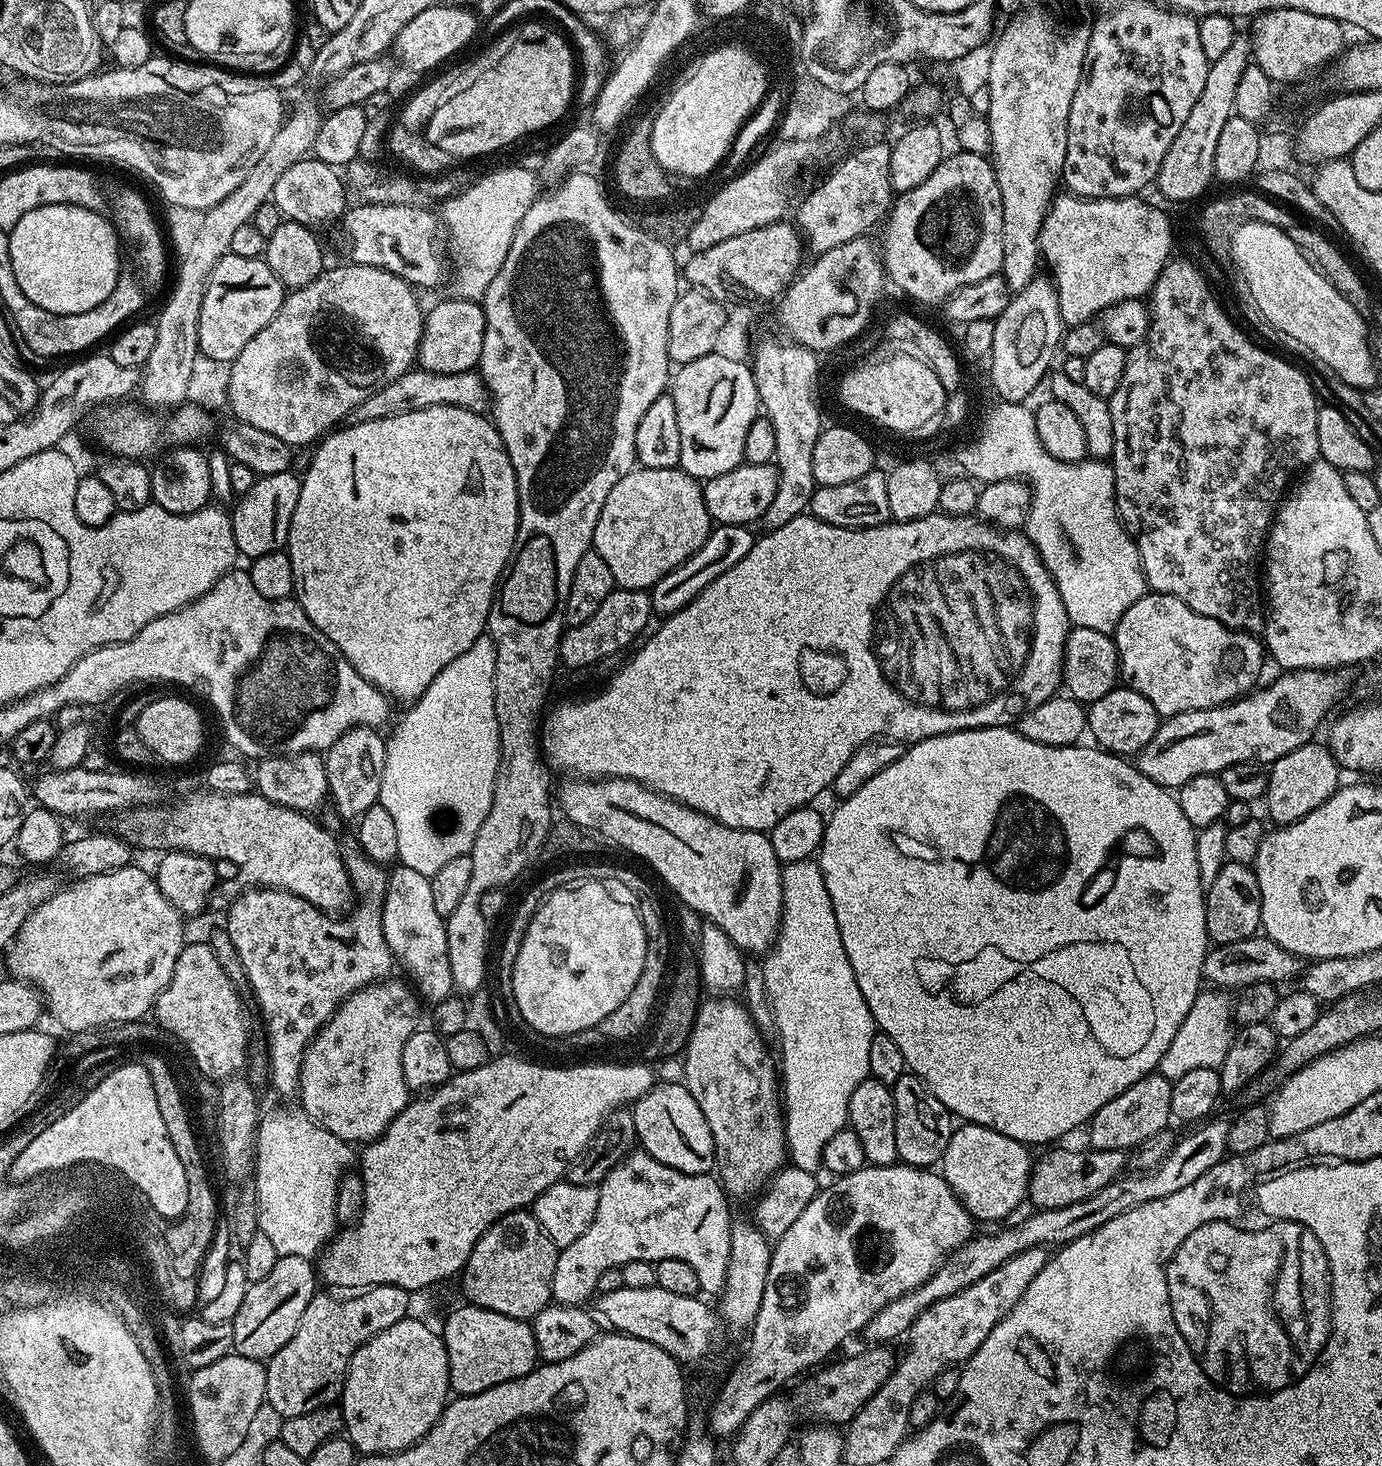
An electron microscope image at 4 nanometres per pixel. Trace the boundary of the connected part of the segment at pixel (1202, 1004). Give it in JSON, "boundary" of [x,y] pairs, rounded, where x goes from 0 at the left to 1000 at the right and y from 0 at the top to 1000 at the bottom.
{"boundary":[[[870,675],[864,681],[864,686],[861,686],[861,692],[852,700],[852,705],[849,705],[849,711],[844,719],[841,719],[839,733],[850,737],[855,733],[861,733],[861,730],[879,729],[881,730],[887,724],[887,716],[890,716],[893,706],[893,682],[886,675]]]}

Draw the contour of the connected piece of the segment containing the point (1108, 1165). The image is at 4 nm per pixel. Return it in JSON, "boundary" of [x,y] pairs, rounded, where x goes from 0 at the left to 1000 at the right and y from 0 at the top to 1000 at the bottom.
{"boundary":[[[770,782],[762,782],[758,784],[762,784],[762,786],[757,786],[753,791],[752,789],[747,793],[747,803],[744,804],[743,814],[743,818],[746,819],[747,825],[777,823],[777,820],[783,820],[783,817],[789,817],[789,814],[795,814],[795,812],[797,812],[797,809],[810,805],[814,799],[815,789],[813,786],[795,784],[794,783],[787,784],[787,786],[775,786],[773,783],[767,782]]]}

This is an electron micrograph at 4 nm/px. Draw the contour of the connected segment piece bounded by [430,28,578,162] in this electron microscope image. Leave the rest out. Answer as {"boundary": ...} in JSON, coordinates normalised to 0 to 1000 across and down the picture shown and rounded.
{"boundary":[[[394,19],[391,25],[385,25],[383,27],[374,27],[372,34],[369,34],[369,37],[366,37],[360,45],[357,45],[353,50],[349,50],[349,53],[343,55],[343,59],[334,61],[334,64],[331,64],[329,67],[326,67],[326,70],[318,73],[317,80],[313,82],[311,91],[314,98],[319,98],[320,102],[332,104],[334,109],[339,111],[341,106],[353,106],[384,90],[398,87],[410,75],[411,70],[415,70],[415,58],[418,55],[415,33],[412,28],[404,21],[402,22]]]}

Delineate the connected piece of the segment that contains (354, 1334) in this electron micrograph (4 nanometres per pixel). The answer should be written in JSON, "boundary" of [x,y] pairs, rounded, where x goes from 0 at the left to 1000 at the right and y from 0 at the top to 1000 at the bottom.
{"boundary":[[[274,876],[271,879],[263,879],[260,883],[250,884],[252,884],[250,887],[245,887],[243,884],[237,884],[234,880],[229,881],[224,885],[224,891],[221,891],[221,896],[219,896],[219,902],[216,902],[216,907],[213,907],[213,913],[210,913],[210,915],[207,915],[207,918],[204,918],[201,924],[193,928],[191,952],[205,967],[221,965],[237,958],[243,958],[249,949],[249,941],[252,939],[255,924],[268,913],[276,910],[276,907],[285,905],[285,902],[296,897],[297,882],[293,879]]]}

